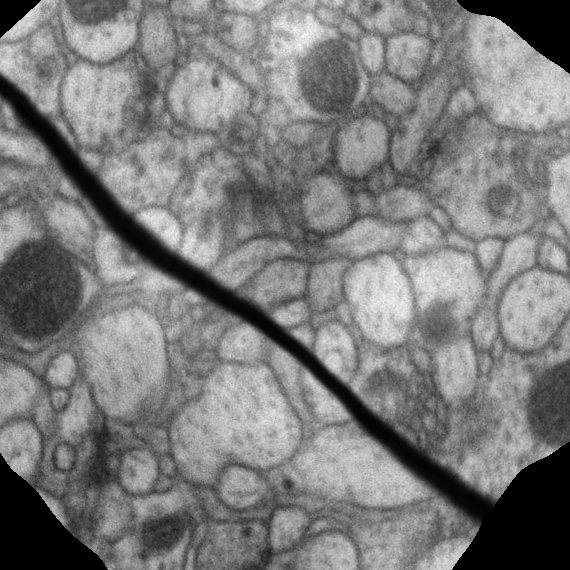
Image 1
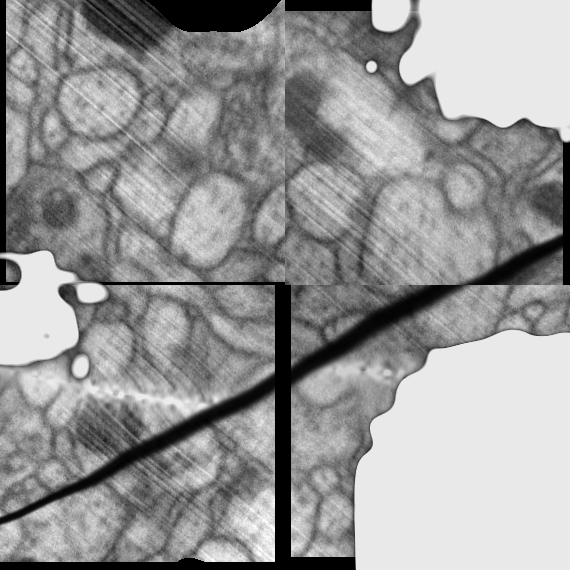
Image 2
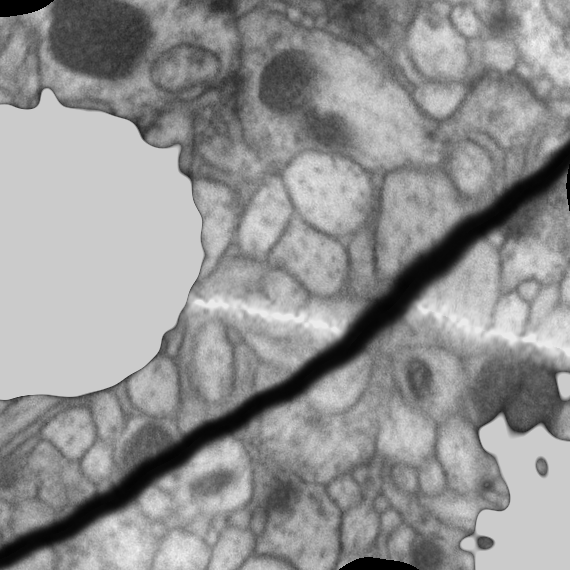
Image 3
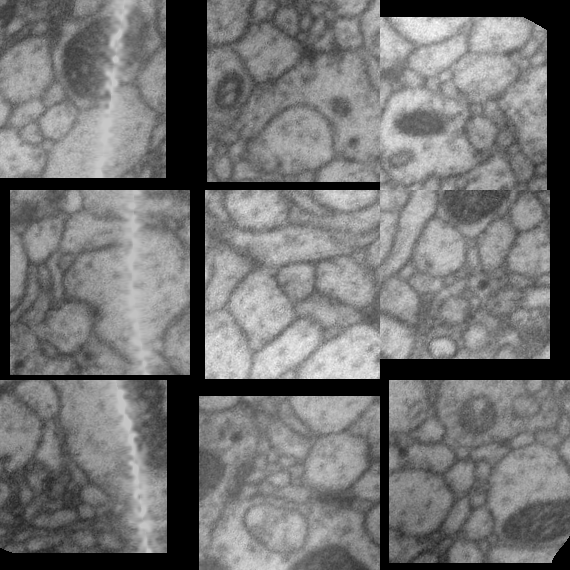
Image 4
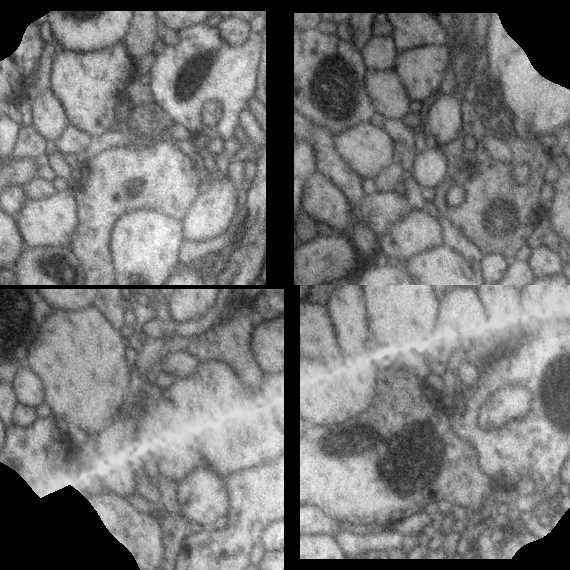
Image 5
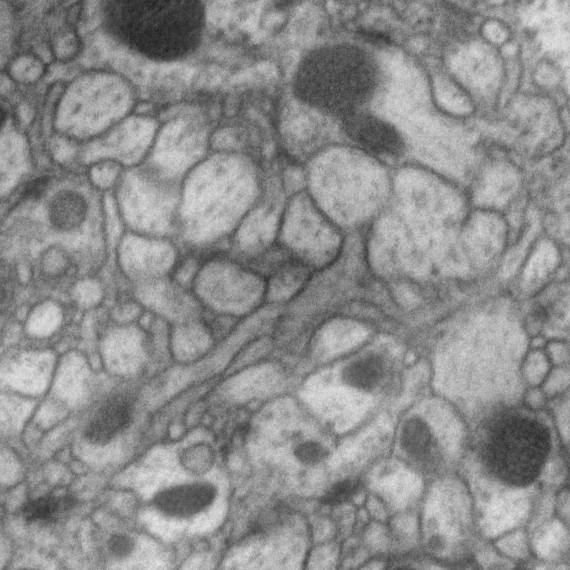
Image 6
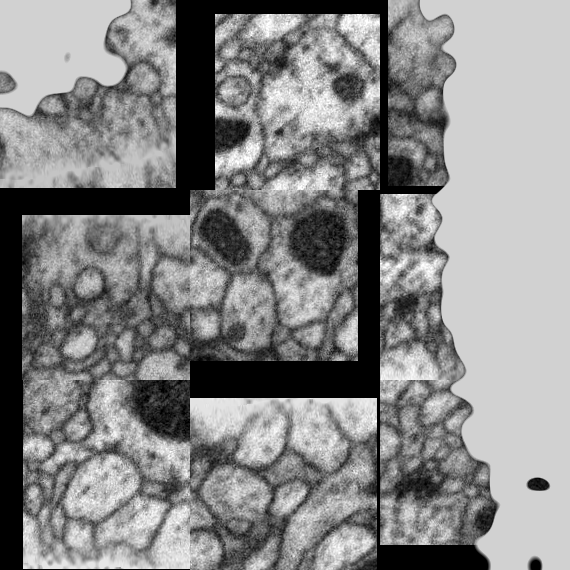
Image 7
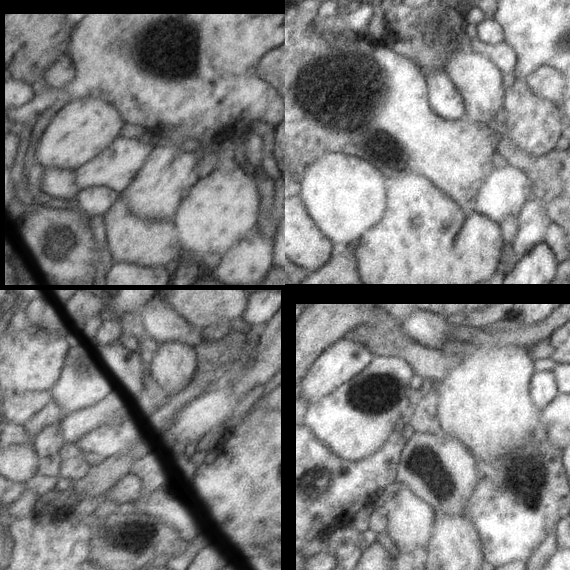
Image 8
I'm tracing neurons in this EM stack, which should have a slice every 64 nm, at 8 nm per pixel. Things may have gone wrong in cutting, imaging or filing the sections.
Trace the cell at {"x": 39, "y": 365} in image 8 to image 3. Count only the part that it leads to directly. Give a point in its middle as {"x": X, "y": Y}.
{"x": 74, "y": 431}

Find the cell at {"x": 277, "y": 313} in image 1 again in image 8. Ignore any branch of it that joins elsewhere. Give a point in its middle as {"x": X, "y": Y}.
{"x": 263, "y": 305}

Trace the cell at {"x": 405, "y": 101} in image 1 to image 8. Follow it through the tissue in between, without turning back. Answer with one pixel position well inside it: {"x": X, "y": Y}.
{"x": 89, "y": 376}

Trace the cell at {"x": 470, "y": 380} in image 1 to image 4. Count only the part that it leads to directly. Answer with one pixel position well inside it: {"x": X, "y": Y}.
{"x": 332, "y": 462}

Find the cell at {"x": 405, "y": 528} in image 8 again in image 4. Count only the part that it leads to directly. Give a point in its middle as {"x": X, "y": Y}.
{"x": 268, "y": 52}

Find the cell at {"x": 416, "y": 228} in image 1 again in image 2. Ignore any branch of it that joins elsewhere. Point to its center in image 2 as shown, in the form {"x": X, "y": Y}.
{"x": 135, "y": 245}

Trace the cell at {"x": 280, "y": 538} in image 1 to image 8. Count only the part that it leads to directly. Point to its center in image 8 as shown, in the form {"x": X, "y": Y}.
{"x": 444, "y": 97}

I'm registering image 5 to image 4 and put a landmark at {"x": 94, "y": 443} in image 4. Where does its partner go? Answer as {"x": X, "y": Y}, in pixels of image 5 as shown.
{"x": 366, "y": 497}

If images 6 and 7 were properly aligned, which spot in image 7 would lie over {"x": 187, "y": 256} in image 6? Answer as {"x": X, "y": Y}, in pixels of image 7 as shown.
{"x": 195, "y": 462}

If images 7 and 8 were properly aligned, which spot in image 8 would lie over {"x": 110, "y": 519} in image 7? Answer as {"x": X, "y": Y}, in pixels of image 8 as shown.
{"x": 89, "y": 164}

